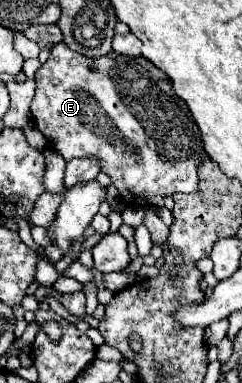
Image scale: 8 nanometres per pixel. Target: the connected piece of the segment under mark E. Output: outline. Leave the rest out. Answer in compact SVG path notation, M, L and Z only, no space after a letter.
M59 42L53 46L49 60L35 73L34 80L37 90L31 102L31 119L43 136L51 140L51 148L65 160L95 156L101 162L101 172L111 178L123 202L163 208L165 196L199 190L199 164L207 158L199 126L187 104L175 94L167 74L145 56L131 58L111 50L99 58L87 58Z

